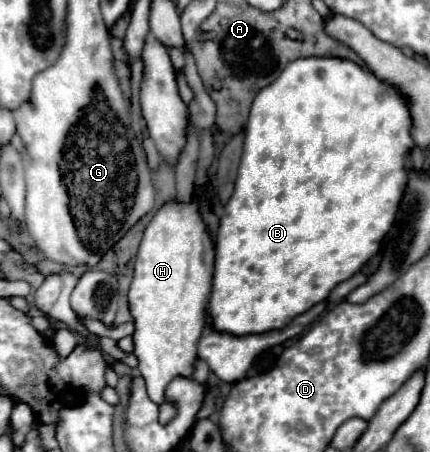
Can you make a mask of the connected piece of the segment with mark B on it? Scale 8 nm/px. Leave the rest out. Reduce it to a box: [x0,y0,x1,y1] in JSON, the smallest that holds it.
[208,58,414,336]

